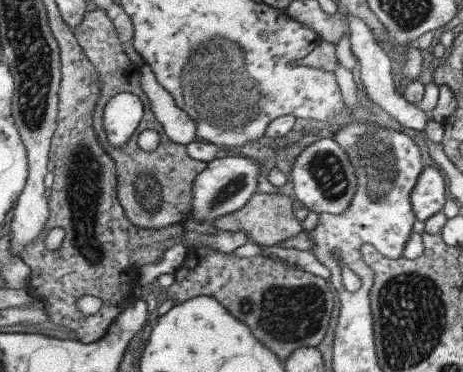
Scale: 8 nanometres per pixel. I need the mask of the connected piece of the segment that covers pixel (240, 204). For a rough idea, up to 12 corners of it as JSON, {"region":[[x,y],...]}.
{"region":[[212,160],[193,184],[192,214],[213,223],[244,209],[262,162]]}

